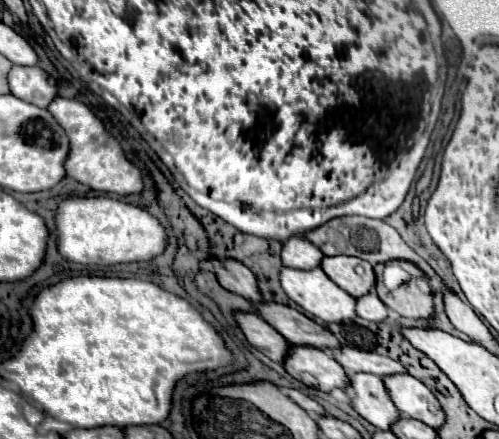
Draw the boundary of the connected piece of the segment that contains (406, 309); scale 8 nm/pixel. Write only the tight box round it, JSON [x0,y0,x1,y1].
[376,272,434,320]

